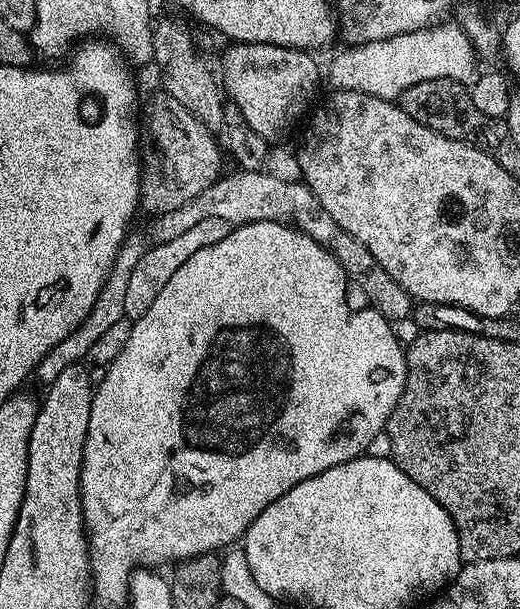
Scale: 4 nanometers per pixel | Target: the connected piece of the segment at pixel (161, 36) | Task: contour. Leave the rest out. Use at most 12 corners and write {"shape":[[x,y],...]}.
{"shape":[[179,19],[154,24],[162,90],[212,133],[223,126],[216,72]]}

